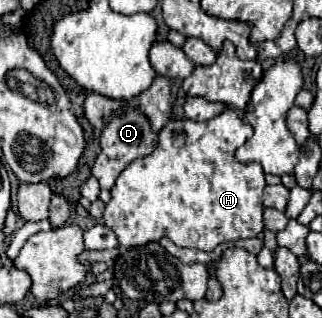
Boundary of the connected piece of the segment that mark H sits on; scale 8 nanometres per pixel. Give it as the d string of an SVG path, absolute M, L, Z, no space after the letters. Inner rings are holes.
M225 109L203 123L191 119L171 119L159 131L159 145L155 151L125 167L111 189L111 201L105 205L103 221L115 231L119 245L135 247L169 237L179 247L213 251L223 241L257 237L263 231L261 193L265 189L265 173L259 163L239 163L235 159L237 147L241 147L251 133L253 127L245 123L235 109Z

